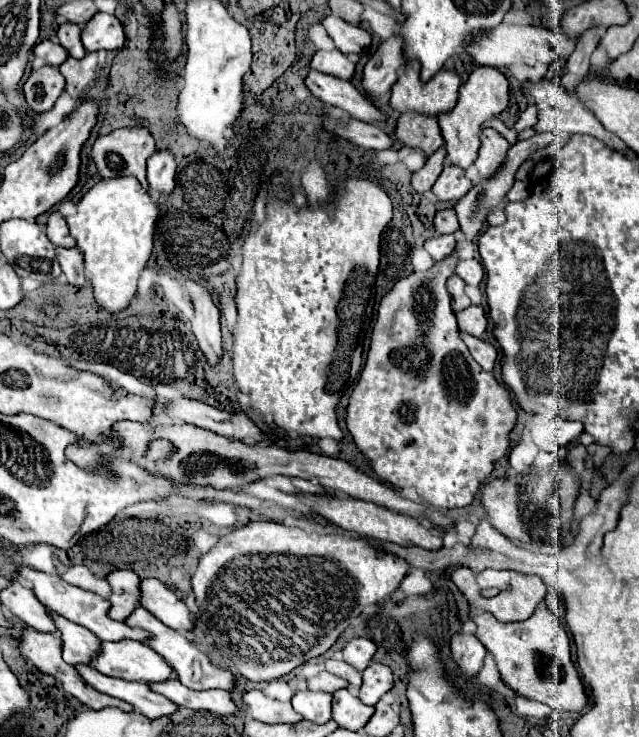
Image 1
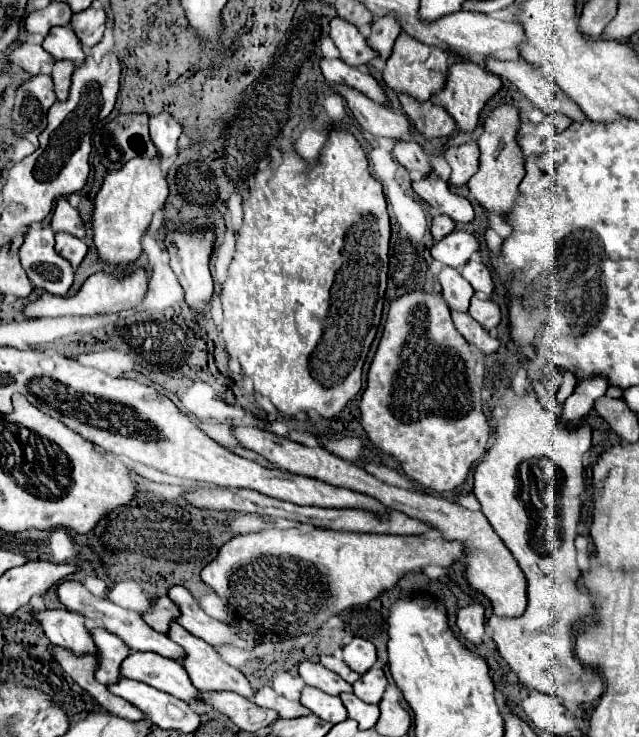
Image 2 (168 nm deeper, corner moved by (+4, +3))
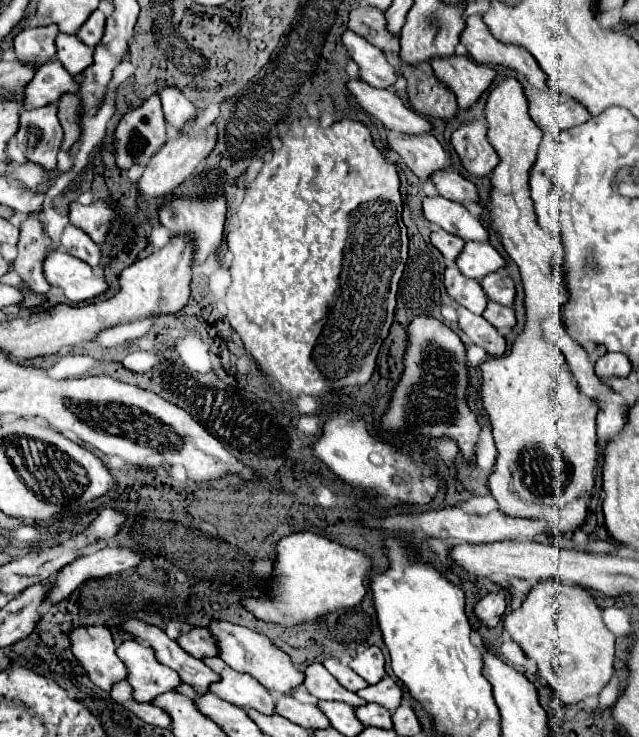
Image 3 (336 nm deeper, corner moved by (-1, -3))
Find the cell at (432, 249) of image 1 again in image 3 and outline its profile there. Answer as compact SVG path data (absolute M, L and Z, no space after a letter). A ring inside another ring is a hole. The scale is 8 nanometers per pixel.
M466 242L462 254L456 258L456 266L468 278L484 278L506 266L506 260L488 242Z

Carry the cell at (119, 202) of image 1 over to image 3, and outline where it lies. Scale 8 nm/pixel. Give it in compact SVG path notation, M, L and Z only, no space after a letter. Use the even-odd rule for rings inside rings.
M192 118L192 122L186 122L182 126L182 130L174 138L170 138L158 150L156 156L152 156L148 168L144 170L144 174L136 182L136 188L140 190L140 194L144 198L158 198L158 196L170 194L182 180L186 180L192 172L196 172L198 164L214 150L216 140L218 140L218 128L216 128L216 124L210 124L210 128L208 126L200 128L196 132L194 132L194 124L196 124L196 118Z

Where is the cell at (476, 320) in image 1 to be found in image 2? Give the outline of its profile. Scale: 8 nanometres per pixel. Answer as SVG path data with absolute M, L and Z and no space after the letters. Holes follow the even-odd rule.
M471 298L471 306L469 306L469 316L475 318L485 330L491 330L499 324L501 320L501 312L499 306L491 300L479 300L479 298Z

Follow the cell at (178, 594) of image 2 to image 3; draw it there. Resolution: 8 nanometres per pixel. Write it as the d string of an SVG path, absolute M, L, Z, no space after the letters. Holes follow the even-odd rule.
M212 622L210 632L218 642L220 658L230 668L256 678L264 688L280 692L280 694L290 694L294 688L298 688L304 682L304 672L300 672L292 664L290 656L286 652L282 652L278 646L274 646L264 634L258 634L258 632L242 628L242 626L234 626L230 622Z

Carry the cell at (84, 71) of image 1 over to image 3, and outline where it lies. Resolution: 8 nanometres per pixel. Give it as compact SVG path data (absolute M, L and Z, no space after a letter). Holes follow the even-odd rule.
M64 94L64 98L58 104L58 120L64 128L64 142L62 150L70 152L70 148L80 140L80 114L82 114L82 102L76 94Z

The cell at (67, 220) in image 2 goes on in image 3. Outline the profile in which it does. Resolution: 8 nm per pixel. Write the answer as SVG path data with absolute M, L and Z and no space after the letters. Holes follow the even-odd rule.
M98 200L90 206L84 206L80 202L70 204L70 224L82 228L98 244L106 242L110 224L118 220L118 216L118 210L112 208L106 200Z

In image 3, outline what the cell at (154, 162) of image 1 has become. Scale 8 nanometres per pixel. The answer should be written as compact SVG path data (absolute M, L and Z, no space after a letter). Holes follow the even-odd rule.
M166 86L160 96L162 96L166 122L172 124L176 130L180 130L196 114L194 104L180 92L180 88Z

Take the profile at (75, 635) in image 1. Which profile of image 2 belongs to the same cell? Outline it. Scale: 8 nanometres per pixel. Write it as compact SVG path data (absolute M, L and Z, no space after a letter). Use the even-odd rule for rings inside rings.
M91 628L91 638L95 640L95 646L99 648L99 652L95 652L97 664L99 668L95 668L95 680L99 680L101 684L109 684L115 682L121 674L119 674L119 664L123 662L123 658L129 654L129 648L111 632L105 632L103 628Z

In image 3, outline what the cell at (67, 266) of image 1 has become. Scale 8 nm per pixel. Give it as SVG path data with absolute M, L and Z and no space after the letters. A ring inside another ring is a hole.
M68 224L62 232L62 250L76 256L76 258L86 262L86 264L96 268L100 264L100 256L102 256L102 248L100 244L94 244L92 238L88 238L88 234L84 234L84 230Z

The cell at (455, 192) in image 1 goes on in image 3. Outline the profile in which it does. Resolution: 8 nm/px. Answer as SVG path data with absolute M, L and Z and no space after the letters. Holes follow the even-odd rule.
M484 120L462 124L452 134L452 144L470 174L488 176L500 160L494 146L488 142L488 126Z

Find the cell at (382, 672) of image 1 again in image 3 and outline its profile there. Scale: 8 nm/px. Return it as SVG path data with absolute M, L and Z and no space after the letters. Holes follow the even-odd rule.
M384 676L378 684L366 686L364 690L360 690L358 696L364 698L366 702L376 702L392 712L402 702L402 688L390 676Z

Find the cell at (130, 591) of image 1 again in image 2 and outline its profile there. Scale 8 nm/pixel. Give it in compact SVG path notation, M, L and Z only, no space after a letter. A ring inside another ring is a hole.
M159 596L157 600L153 600L153 608L143 612L141 616L153 630L167 634L169 622L173 622L179 616L179 610L167 596Z

